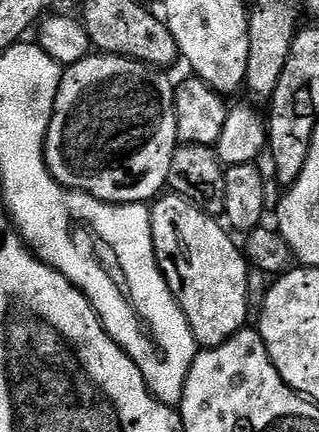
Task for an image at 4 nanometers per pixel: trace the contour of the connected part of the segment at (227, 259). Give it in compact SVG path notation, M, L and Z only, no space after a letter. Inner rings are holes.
M165 193L152 204L149 212L149 228L153 231L153 254L156 266L164 275L165 282L169 285L169 292L172 293L189 322L194 340L202 348L208 349L227 342L232 335L236 335L246 326L245 318L249 315L251 267L242 248L238 244L237 247L233 244L234 236L218 220L217 224L211 216L205 214L209 213L181 195Z

